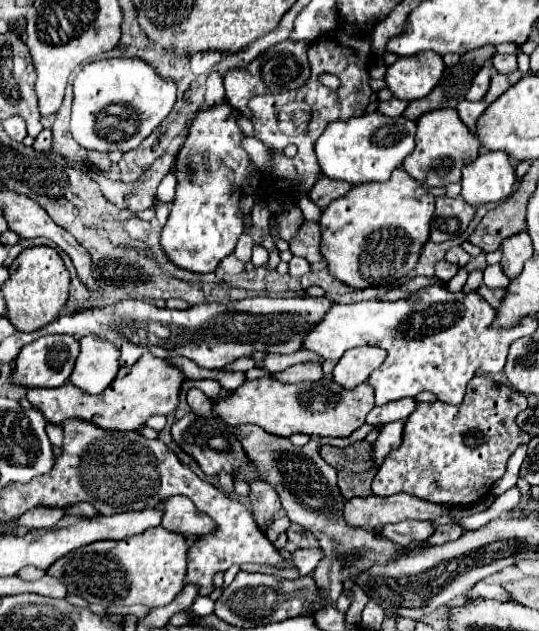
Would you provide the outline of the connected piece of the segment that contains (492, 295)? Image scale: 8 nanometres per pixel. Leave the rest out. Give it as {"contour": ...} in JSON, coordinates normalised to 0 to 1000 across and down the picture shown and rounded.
{"contour":[[[891,452],[891,455],[883,458],[883,464],[887,464],[905,483],[913,483],[913,487],[917,487],[917,483],[924,487],[924,483],[928,483],[928,474],[935,471],[935,458],[905,458],[902,452]]]}

